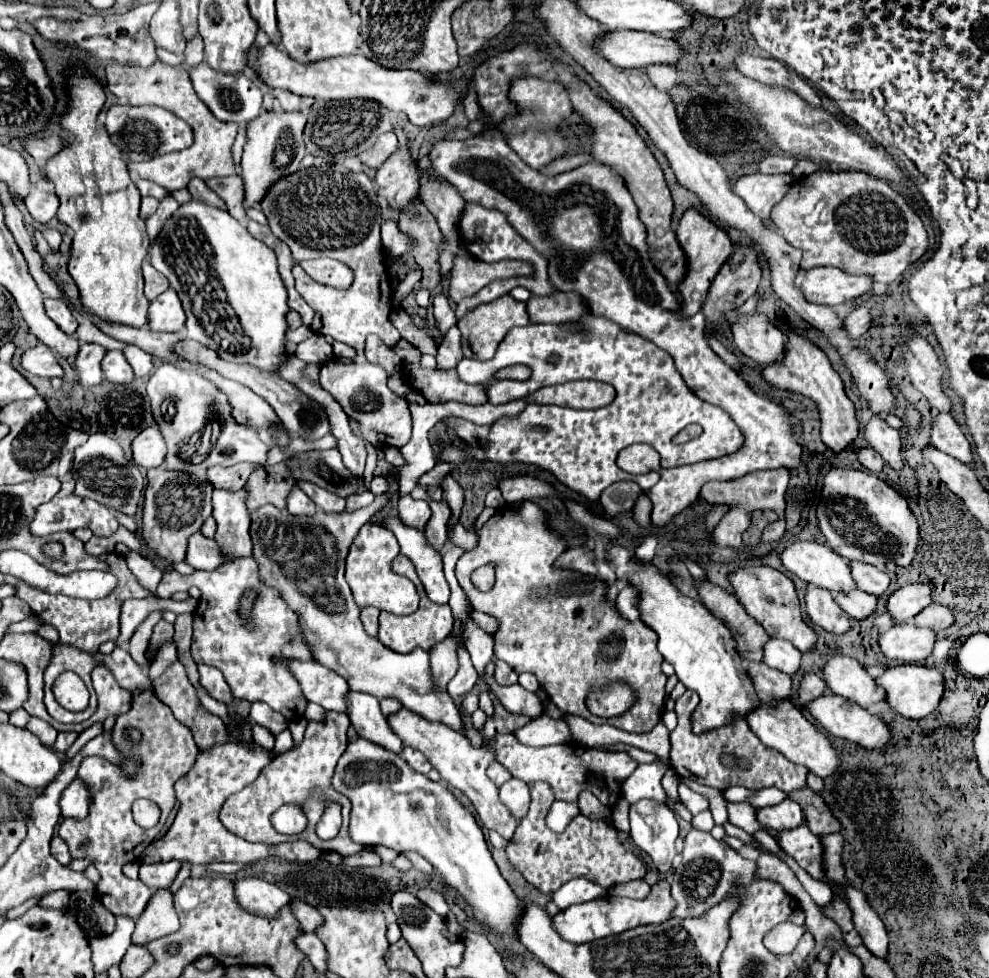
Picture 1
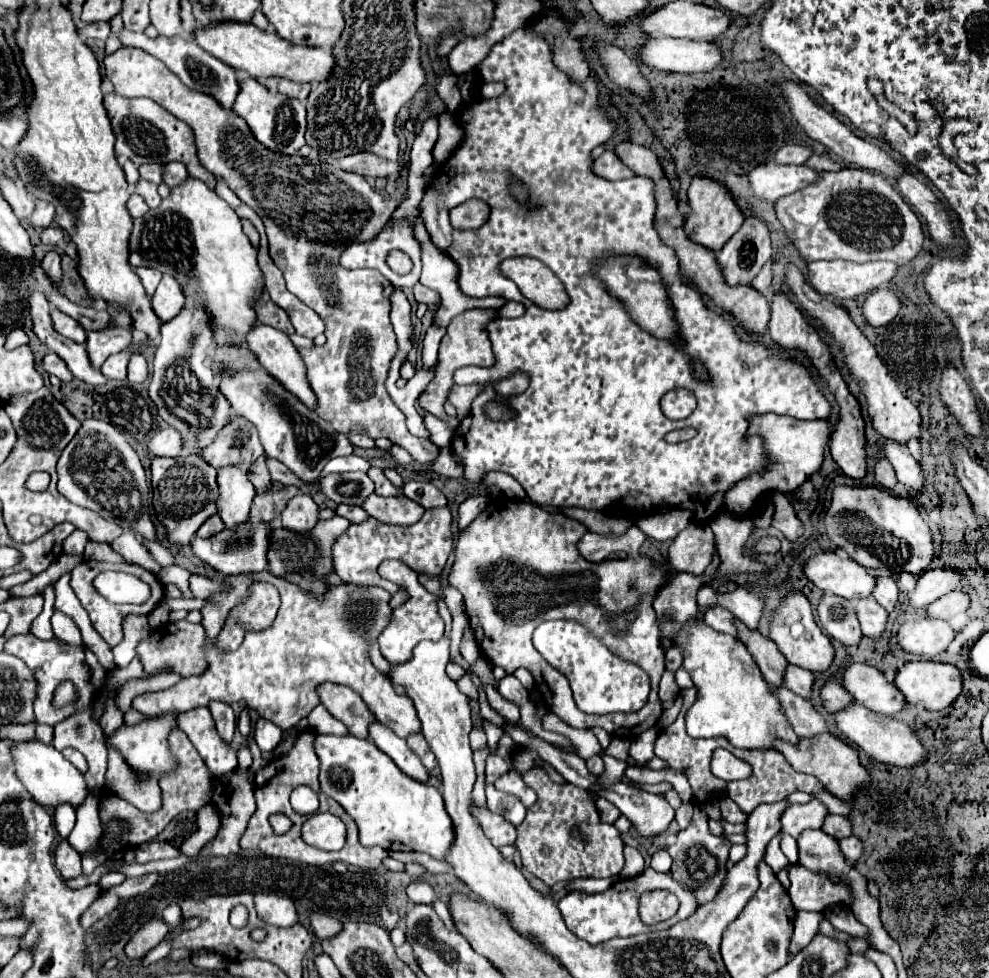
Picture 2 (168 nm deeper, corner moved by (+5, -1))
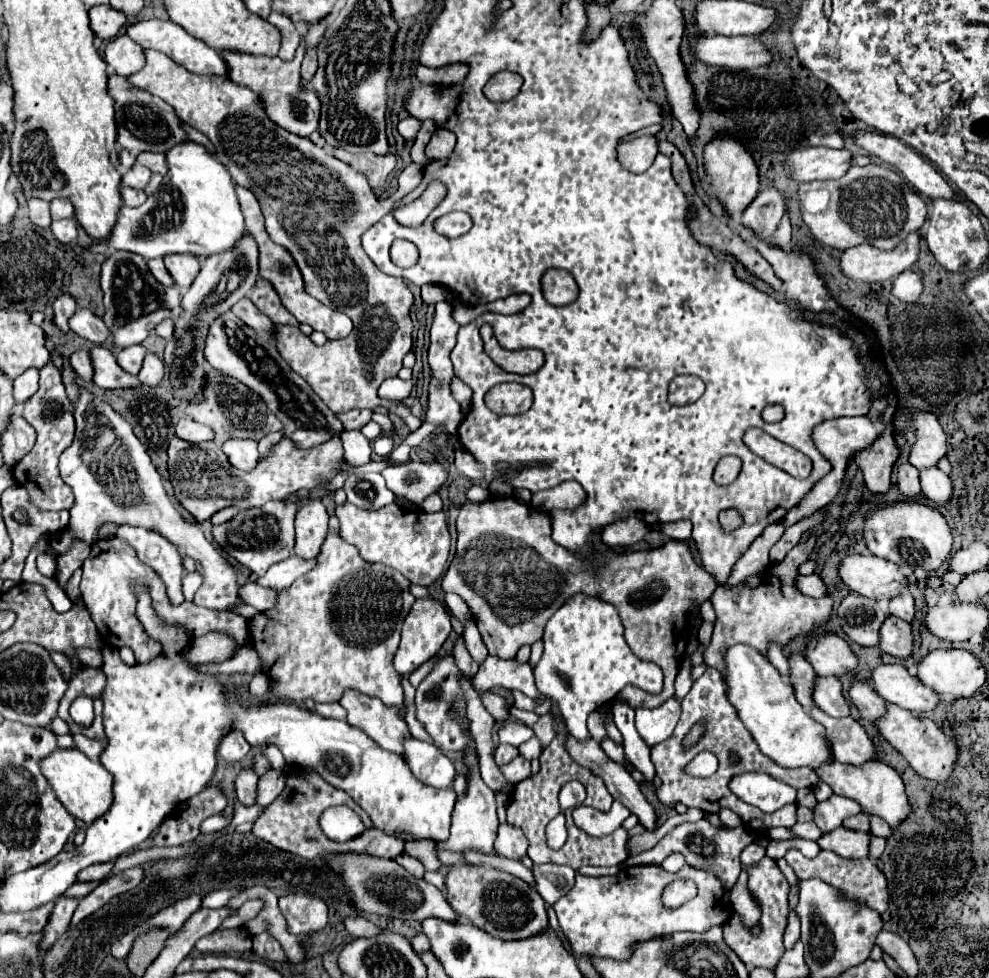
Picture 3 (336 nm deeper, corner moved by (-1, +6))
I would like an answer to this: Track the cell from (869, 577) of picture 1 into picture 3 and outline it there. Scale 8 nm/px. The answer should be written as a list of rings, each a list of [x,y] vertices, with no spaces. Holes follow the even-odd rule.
[[[902,593],[894,599],[890,599],[890,613],[902,621],[912,623],[914,615],[916,615],[916,607],[914,607],[914,597],[910,593]]]

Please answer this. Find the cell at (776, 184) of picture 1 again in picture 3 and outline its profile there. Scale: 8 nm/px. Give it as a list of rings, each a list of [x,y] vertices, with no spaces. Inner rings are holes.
[[[808,147],[790,153],[786,171],[800,183],[840,179],[852,167],[852,153],[848,149]]]

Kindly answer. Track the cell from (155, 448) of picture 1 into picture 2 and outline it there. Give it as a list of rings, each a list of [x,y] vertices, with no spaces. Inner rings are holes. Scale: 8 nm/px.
[[[164,428],[162,432],[158,432],[150,444],[148,444],[148,452],[152,456],[168,456],[174,458],[182,452],[182,440],[180,434],[174,428]]]

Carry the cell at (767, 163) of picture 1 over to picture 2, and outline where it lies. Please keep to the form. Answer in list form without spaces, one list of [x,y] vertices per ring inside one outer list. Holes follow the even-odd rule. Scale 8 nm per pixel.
[[[782,146],[774,154],[776,164],[804,164],[812,156],[812,148],[808,146]]]

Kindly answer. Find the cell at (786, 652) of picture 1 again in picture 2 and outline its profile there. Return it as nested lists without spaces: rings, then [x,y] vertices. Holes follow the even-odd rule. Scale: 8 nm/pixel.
[[[788,664],[786,666],[784,686],[790,688],[792,692],[800,694],[802,698],[808,698],[810,696],[810,690],[812,690],[812,682],[814,682],[814,676],[812,676],[810,670],[798,668],[796,664]]]

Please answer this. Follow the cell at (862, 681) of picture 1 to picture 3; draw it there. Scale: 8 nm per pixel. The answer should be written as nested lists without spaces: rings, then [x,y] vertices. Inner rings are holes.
[[[880,665],[872,671],[874,691],[888,703],[894,703],[906,711],[926,713],[934,711],[940,703],[938,693],[928,689],[918,677],[910,675],[902,665]]]

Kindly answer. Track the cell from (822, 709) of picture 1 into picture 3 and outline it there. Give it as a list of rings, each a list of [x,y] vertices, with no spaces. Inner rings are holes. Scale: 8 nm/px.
[[[890,703],[886,707],[888,707],[886,715],[880,721],[876,721],[876,727],[884,735],[884,739],[906,757],[906,761],[912,765],[912,769],[920,777],[944,783],[952,775],[952,769],[956,767],[956,757],[958,757],[956,741],[952,737],[948,737],[928,717],[918,717],[918,715],[904,711],[898,705],[890,705]]]

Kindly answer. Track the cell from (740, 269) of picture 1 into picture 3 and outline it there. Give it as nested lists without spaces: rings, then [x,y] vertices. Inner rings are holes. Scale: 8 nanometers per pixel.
[[[768,185],[760,189],[756,199],[746,207],[742,215],[742,225],[754,229],[756,235],[766,239],[774,235],[784,211],[786,211],[784,195],[776,187]]]

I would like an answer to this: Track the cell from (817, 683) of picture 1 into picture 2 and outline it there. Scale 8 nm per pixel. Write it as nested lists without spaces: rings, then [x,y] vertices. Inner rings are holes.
[[[830,680],[820,688],[820,702],[828,712],[838,712],[846,708],[852,702],[852,698],[838,682]]]

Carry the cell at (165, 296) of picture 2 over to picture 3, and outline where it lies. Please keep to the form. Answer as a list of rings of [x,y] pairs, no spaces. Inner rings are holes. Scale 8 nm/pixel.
[[[172,253],[164,257],[164,265],[180,289],[188,289],[200,269],[200,261],[198,257],[192,257],[192,253]]]

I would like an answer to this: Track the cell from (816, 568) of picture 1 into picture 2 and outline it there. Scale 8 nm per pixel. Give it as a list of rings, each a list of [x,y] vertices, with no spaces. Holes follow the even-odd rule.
[[[844,550],[820,552],[806,560],[804,576],[824,592],[848,600],[860,600],[874,590],[874,574],[854,560]]]

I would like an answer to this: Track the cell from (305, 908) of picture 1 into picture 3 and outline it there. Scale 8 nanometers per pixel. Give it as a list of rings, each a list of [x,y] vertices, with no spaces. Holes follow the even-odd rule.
[[[358,915],[358,917],[348,917],[346,919],[346,931],[352,937],[376,937],[376,933],[380,933],[382,929],[378,925],[374,925],[372,921],[368,921],[366,917]]]

